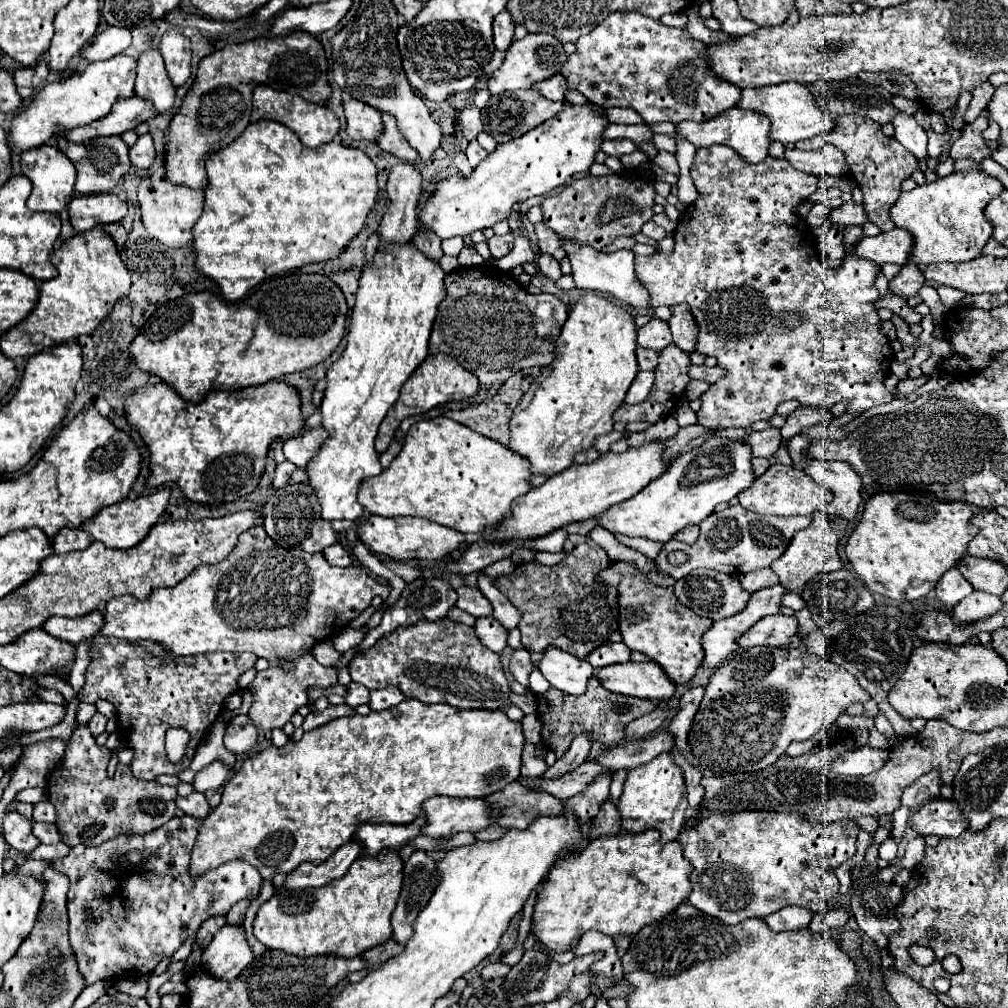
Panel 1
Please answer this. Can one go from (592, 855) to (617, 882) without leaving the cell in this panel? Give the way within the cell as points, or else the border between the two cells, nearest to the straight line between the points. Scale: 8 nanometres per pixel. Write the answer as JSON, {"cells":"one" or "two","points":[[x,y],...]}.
{"cells":"one","points":[[602,867]]}

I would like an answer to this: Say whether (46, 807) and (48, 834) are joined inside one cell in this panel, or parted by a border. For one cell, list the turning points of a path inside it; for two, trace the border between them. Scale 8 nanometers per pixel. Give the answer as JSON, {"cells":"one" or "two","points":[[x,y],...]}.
{"cells":"two","points":[[34,821],[56,823]]}

